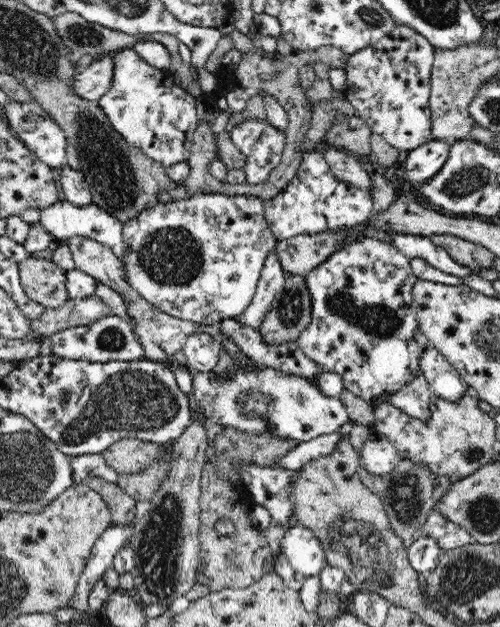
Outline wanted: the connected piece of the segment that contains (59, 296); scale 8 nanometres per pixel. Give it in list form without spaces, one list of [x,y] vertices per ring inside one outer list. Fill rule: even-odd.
[[[30,256],[18,264],[24,293],[47,309],[57,309],[68,300],[66,271],[55,262]]]

